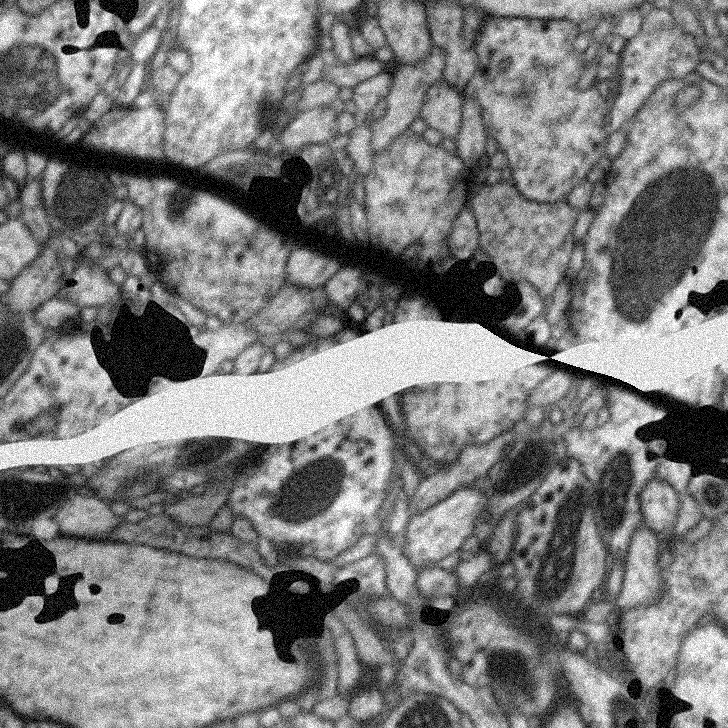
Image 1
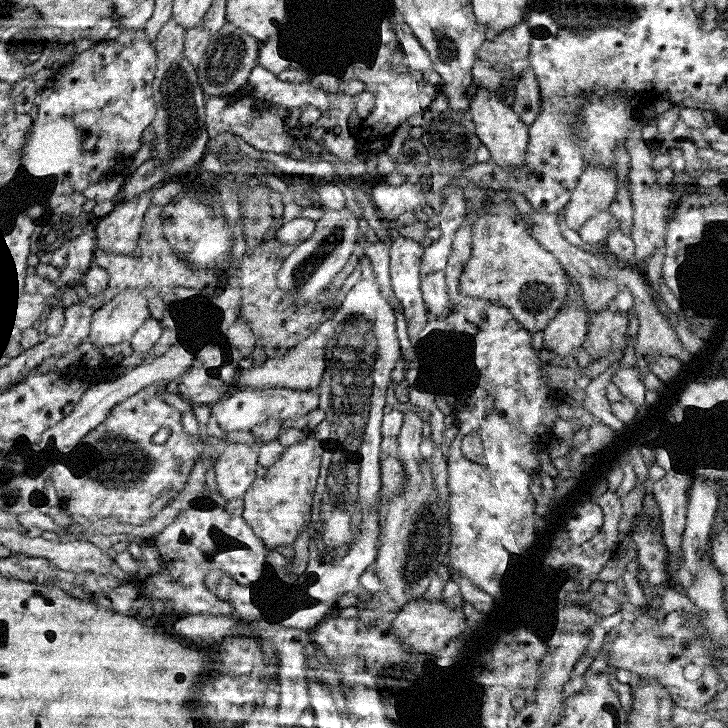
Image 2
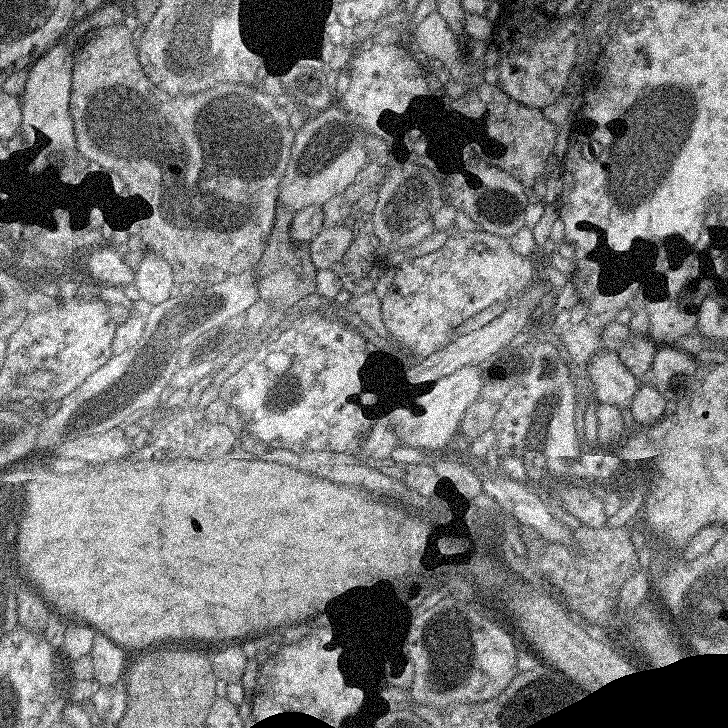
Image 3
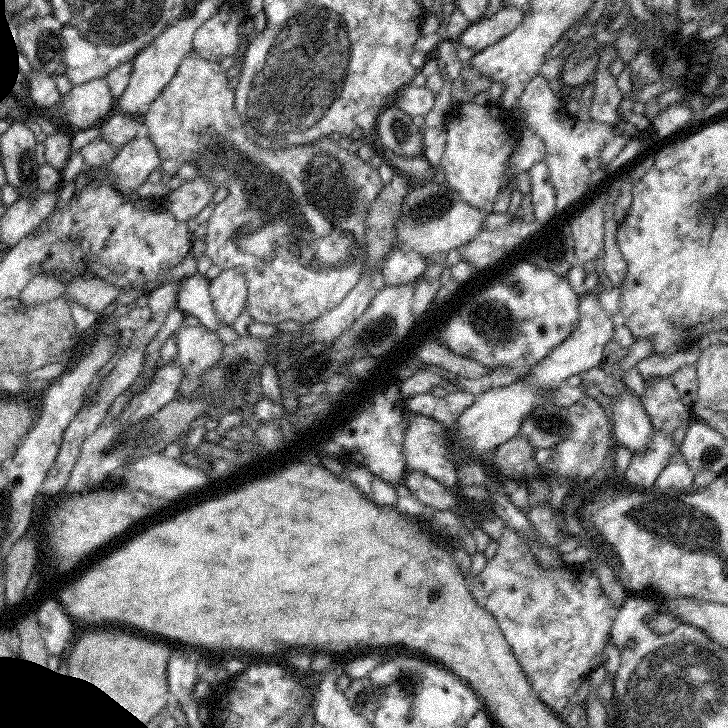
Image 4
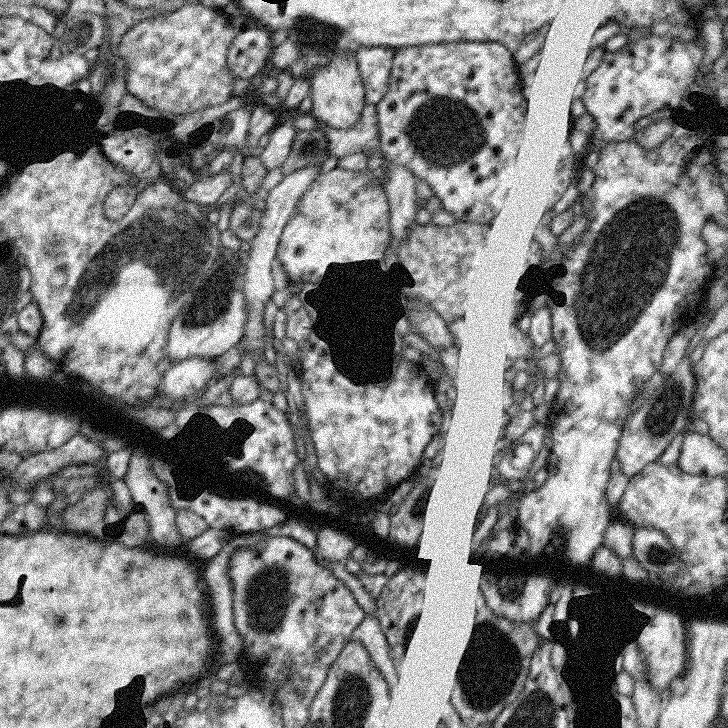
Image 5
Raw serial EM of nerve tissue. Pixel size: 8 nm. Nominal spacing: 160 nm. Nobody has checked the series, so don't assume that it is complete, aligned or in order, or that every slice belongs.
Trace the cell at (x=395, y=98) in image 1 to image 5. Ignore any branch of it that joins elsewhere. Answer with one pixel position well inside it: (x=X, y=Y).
(x=283, y=200)

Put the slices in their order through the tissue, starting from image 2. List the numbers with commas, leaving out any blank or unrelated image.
2, 5, 1, 3, 4

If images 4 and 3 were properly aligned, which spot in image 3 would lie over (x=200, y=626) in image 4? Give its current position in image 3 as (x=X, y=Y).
(x=242, y=615)

